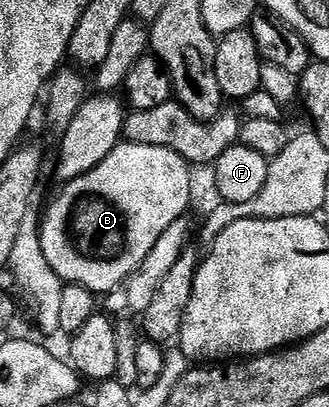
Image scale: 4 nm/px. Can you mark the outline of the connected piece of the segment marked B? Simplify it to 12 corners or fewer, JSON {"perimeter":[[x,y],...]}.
{"perimeter":[[121,143],[40,222],[60,280],[106,295],[192,201],[188,162]]}

